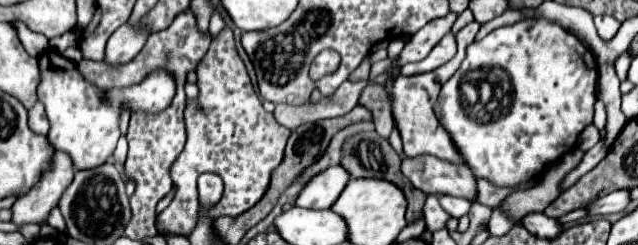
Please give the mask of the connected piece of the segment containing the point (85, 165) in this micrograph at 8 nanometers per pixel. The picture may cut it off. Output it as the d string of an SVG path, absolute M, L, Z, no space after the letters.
M46 49L38 57L40 65L40 85L38 101L44 105L50 119L48 139L58 151L64 151L72 157L76 169L90 169L106 163L120 137L120 117L122 113L142 113L142 111L162 111L166 109L176 95L174 73L158 67L142 77L142 81L126 85L122 89L100 89L78 71L76 63L66 59L54 49Z

